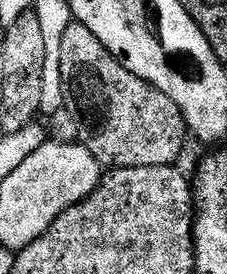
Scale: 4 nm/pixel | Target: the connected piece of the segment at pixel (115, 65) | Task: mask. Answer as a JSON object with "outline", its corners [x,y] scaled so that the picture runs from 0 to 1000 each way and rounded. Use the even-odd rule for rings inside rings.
{"outline":[[[326,80],[313,95],[295,95],[295,124],[278,124],[278,186],[260,208],[260,270],[278,270],[278,358],[286,361],[286,398],[313,416],[313,431],[330,431],[330,460],[339,464],[339,511],[383,547],[401,547],[401,562],[467,617],[502,613],[608,613],[612,606],[762,606],[784,595],[780,580],[797,569],[797,551],[815,540],[815,496],[824,511],[824,471],[815,464],[815,434],[789,401],[789,387],[771,387],[771,372],[753,372],[753,358],[736,358],[736,343],[718,343],[683,318],[678,307],[630,299],[630,285],[612,285],[595,270],[577,270],[577,255],[559,255],[515,223],[502,204],[454,168],[454,153],[436,153],[436,139],[419,139],[419,124],[401,124],[401,109],[383,109],[383,95]]]}

